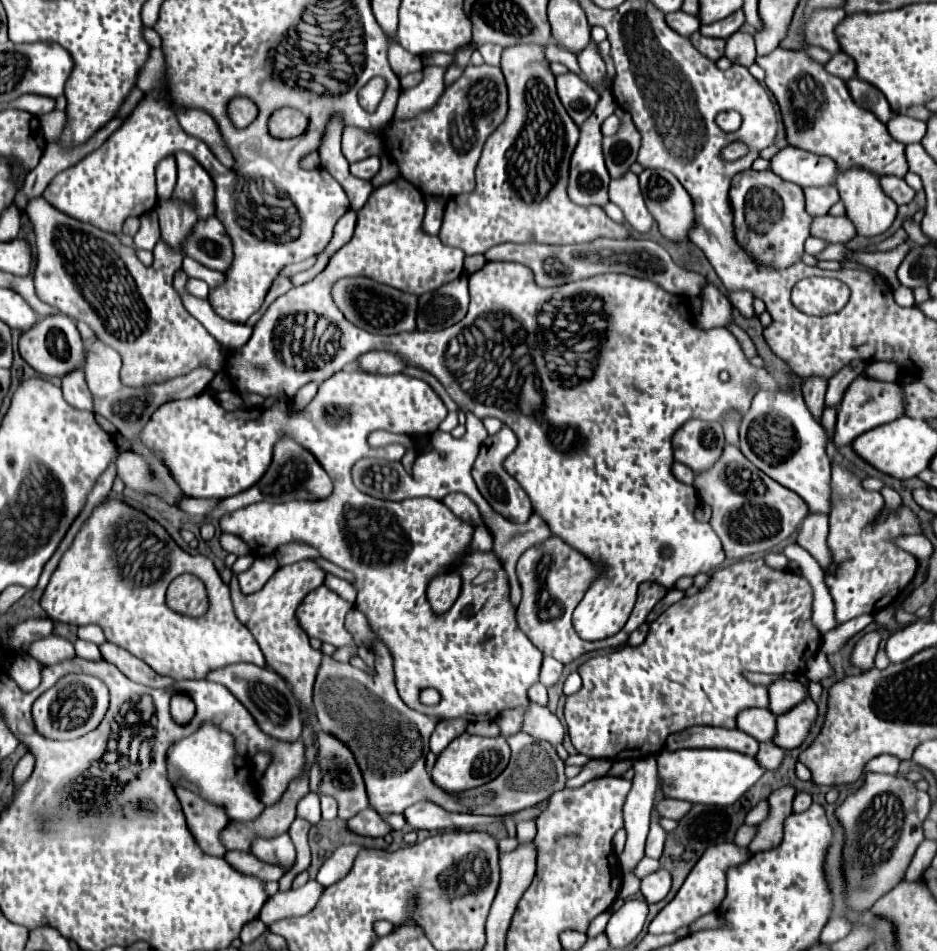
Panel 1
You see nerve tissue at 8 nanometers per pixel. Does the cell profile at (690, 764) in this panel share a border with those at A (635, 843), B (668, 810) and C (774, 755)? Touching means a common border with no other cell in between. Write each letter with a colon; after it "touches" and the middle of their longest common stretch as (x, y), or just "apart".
A: touches (657, 772)
B: touches (679, 799)
C: touches (758, 763)

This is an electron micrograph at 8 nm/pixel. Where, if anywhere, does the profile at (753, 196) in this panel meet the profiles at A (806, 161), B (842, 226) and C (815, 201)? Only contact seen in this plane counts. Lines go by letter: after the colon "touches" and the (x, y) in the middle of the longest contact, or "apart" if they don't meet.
A: touches (784, 179)
B: touches (809, 226)
C: touches (804, 204)

